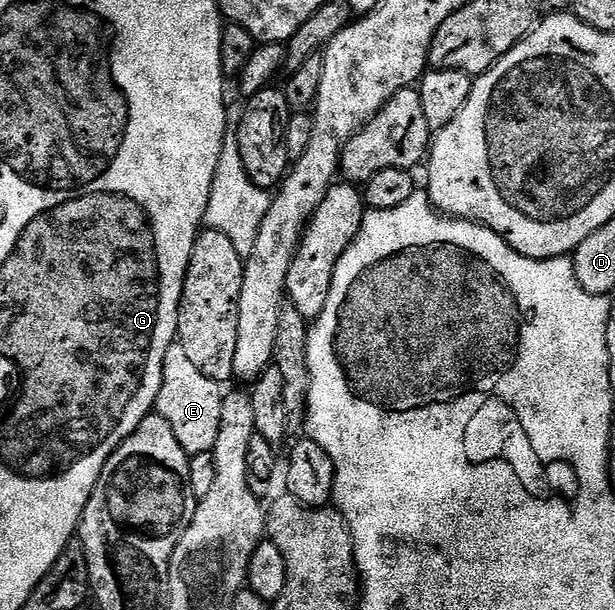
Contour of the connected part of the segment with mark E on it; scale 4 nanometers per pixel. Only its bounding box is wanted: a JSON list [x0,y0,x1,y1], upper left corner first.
[154,343,224,457]

